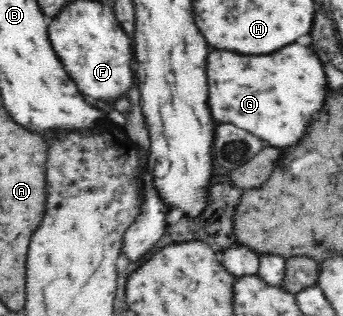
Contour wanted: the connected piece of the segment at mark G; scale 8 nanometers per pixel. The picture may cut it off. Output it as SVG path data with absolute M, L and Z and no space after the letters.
M289 44L271 56L241 56L215 50L207 60L213 118L251 132L275 148L297 146L327 100L327 74L307 46Z

